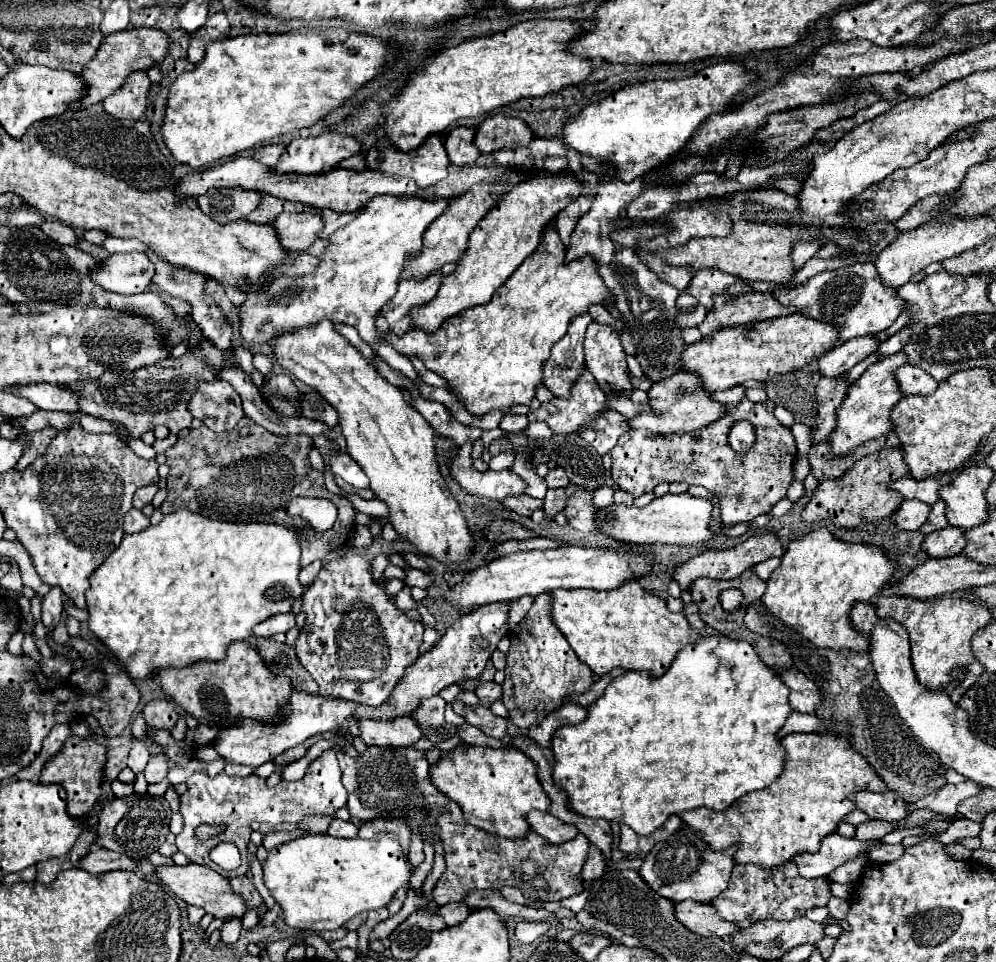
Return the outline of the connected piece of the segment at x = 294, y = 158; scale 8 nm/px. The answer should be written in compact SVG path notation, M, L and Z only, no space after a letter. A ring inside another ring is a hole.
M324 132L320 136L296 138L286 148L284 156L276 164L278 172L296 172L296 174L320 174L330 172L344 158L360 154L364 144L346 134Z

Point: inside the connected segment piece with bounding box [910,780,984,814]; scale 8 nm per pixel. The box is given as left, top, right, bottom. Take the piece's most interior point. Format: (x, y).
(945, 800)

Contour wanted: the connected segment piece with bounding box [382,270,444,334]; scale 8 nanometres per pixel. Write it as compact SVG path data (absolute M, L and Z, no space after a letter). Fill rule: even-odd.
M436 270L434 276L426 276L424 280L402 280L398 286L398 292L382 308L382 314L386 316L388 326L396 334L404 334L412 326L410 310L416 306L428 304L440 290L442 280L444 280L444 274L440 270Z

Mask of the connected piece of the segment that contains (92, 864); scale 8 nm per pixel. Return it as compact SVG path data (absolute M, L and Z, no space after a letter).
M94 848L82 858L80 868L84 868L90 874L102 874L110 870L132 870L134 866L130 866L130 858L124 854L106 848Z

